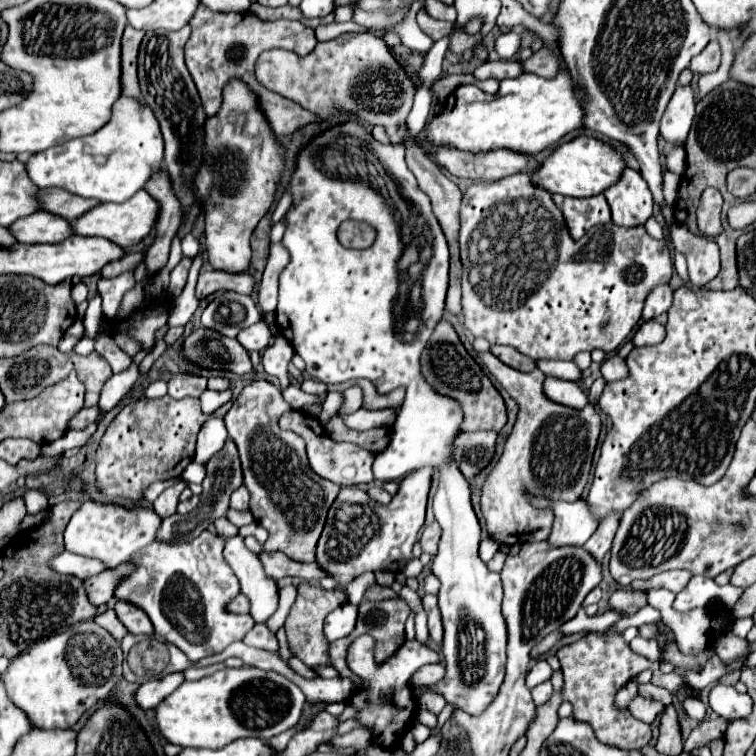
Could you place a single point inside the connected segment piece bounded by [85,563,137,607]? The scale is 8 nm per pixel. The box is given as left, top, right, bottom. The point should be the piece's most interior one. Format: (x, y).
(101, 588)

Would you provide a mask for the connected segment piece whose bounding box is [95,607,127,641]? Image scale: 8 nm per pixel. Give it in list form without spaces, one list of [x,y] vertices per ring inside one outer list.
[[[111,607],[103,609],[103,611],[95,617],[95,623],[97,623],[97,625],[101,625],[103,629],[107,629],[107,631],[117,639],[117,641],[121,641],[121,639],[127,635],[125,625],[117,619],[117,615],[115,615],[115,611],[113,611]]]

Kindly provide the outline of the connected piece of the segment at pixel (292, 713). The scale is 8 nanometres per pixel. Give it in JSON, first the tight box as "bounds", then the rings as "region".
{"bounds":[157,667,305,749],"region":[[[255,667],[221,669],[199,681],[185,681],[161,705],[157,705],[157,727],[169,743],[181,747],[223,749],[241,737],[271,737],[291,729],[305,707],[305,693],[275,671]]]}

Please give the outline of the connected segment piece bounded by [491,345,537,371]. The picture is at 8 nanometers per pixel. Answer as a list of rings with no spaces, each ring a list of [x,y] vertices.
[[[493,345],[491,353],[501,359],[505,365],[517,369],[517,371],[533,371],[537,367],[537,361],[531,357],[523,357],[523,353],[519,353],[513,347],[503,347],[503,345]]]

